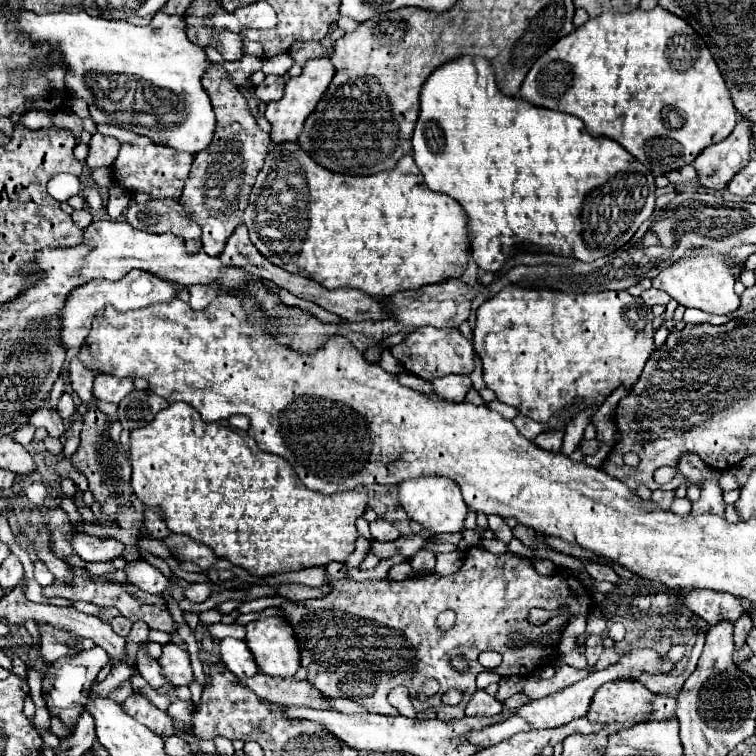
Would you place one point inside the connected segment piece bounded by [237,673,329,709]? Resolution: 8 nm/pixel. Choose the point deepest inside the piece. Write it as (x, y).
(285, 691)

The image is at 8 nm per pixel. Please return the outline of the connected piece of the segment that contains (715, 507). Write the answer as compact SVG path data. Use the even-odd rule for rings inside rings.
M705 479L701 483L701 497L693 503L695 515L705 513L705 511L711 511L717 515L723 515L723 511L725 511L725 501L723 501L721 487L719 487L717 479Z

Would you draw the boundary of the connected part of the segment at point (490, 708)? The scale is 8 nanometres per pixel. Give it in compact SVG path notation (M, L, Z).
M479 689L479 691L475 691L471 695L471 699L467 703L467 709L465 709L465 715L467 717L477 717L477 715L481 715L481 717L495 717L501 711L503 711L503 705L495 697L491 697L483 689Z

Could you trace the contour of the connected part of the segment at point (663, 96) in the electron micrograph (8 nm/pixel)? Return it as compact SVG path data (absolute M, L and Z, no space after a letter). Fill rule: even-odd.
M659 5L651 11L605 13L577 27L533 63L521 85L521 97L537 107L579 117L591 135L615 139L655 175L693 163L705 147L725 139L737 123L731 93L709 47L685 19Z

